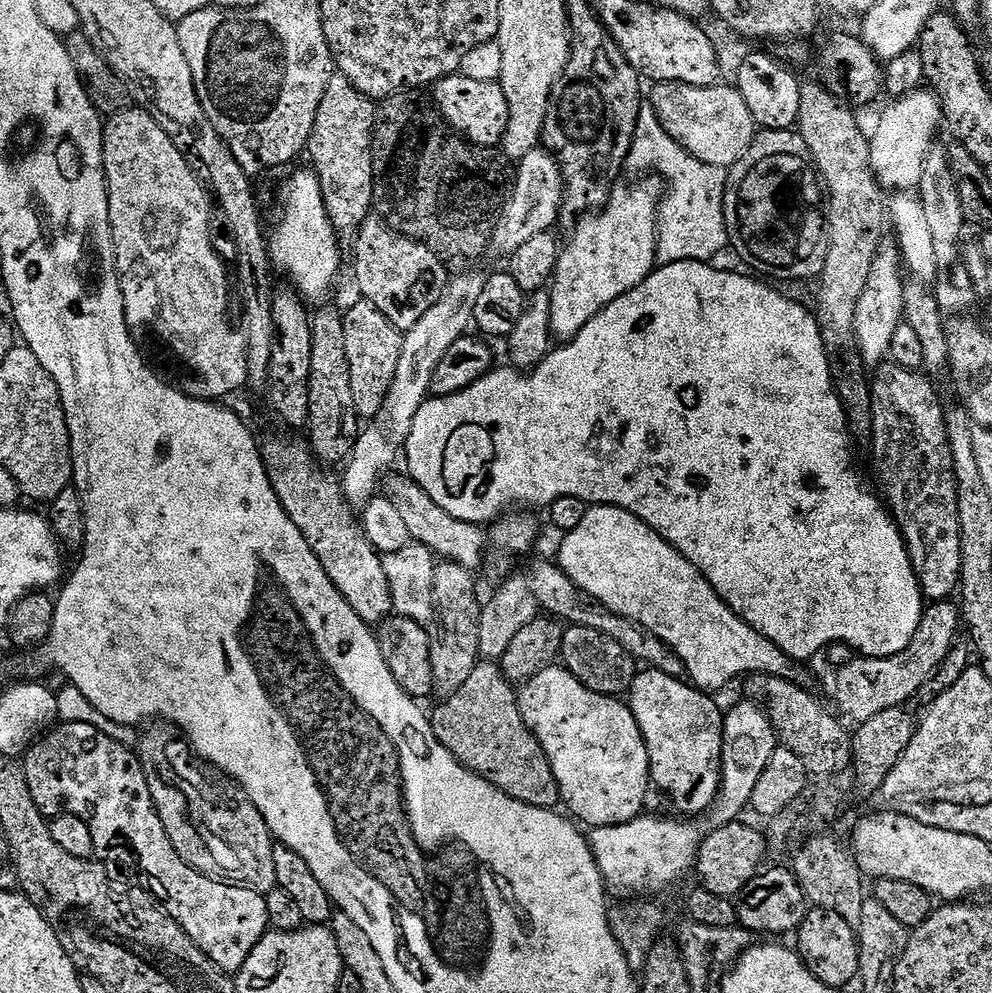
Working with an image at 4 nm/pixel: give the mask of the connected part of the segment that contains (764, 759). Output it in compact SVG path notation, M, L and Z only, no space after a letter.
M756 702L736 704L727 709L724 717L724 741L720 755L720 789L716 800L710 809L710 822L712 828L721 828L727 824L737 823L745 811L749 811L754 786L758 786L758 778L762 778L762 770L776 753L778 737L773 728L768 713Z

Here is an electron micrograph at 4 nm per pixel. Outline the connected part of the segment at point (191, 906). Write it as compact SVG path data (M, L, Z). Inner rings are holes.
M61 723L40 736L28 749L22 763L26 782L30 785L30 795L34 797L34 806L38 806L43 816L51 818L69 812L82 818L82 822L90 826L90 834L94 834L94 842L100 850L104 850L107 844L114 843L121 836L132 847L136 864L148 879L147 891L159 901L168 916L174 918L174 922L178 922L182 930L186 930L189 938L208 955L210 962L229 974L240 971L246 958L250 957L250 952L270 928L264 896L235 882L203 876L197 868L190 867L180 857L178 850L174 850L174 842L170 842L162 826L162 818L158 818L156 807L150 798L146 774L140 765L140 757L133 749L119 745L92 725Z

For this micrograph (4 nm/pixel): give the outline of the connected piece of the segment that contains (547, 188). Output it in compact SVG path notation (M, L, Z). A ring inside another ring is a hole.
M543 147L537 148L526 158L518 161L514 172L514 183L507 193L502 215L497 219L496 229L492 232L491 251L496 251L501 258L507 258L523 246L528 239L549 231L556 218L562 214L564 202L564 176L560 173L557 157Z

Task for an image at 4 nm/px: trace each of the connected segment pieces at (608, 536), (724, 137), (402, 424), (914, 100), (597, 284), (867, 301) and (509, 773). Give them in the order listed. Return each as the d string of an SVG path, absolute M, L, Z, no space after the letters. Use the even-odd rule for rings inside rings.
M608 504L589 507L586 518L582 518L578 530L570 530L561 540L564 541L560 544L560 557L558 557L560 569L583 590L585 596L602 602L602 606L606 606L606 610L610 610L622 618L630 618L630 622L642 625L647 632L658 637L684 663L687 679L695 687L699 688L701 692L716 694L719 688L726 687L731 680L736 680L739 676L741 678L747 678L756 674L760 669L760 646L762 646L762 639L752 640L751 626L745 620L742 620L738 614L734 614L728 609L727 602L712 589L710 582L706 582L704 575L678 549L673 548L664 537L659 536L653 528L646 526L646 522L642 522L634 514L630 514L621 508L612 508Z
M653 83L652 97L650 103L658 122L694 158L706 162L710 166L718 166L722 169L729 169L746 154L746 150L752 145L752 139L756 137L758 126L746 107L746 102L742 102L742 94L734 86L724 88L723 83L715 84L709 88L702 86L690 86L689 84L658 84Z
M478 270L461 271L453 275L442 298L438 298L438 302L434 302L434 306L430 306L430 310L426 310L426 314L422 314L418 322L414 322L409 332L403 333L402 354L398 354L398 366L384 396L384 405L369 423L373 424L369 428L367 425L357 436L352 455L342 468L344 496L353 509L363 509L381 487L382 477L389 471L387 468L395 462L396 455L399 452L401 455L402 449L407 445L418 410L425 400L429 399L430 378L434 376L435 367L438 362L442 362L446 350L450 350L450 346L454 346L454 342L458 342L458 338L462 338L473 327L474 306L482 294L482 286L486 279L485 273L476 271Z
M917 90L912 93L908 93L905 96L893 99L888 109L880 116L880 121L876 124L876 129L870 132L870 158L872 159L872 173L875 174L876 180L880 183L881 189L889 190L893 193L898 192L912 192L913 190L919 189L920 183L922 182L922 170L926 166L926 158L930 154L930 150L937 143L936 131L942 128L942 113L940 110L940 99L936 97L936 93L931 90Z
M640 178L637 184L629 188L617 186L612 190L612 197L604 203L604 207L595 214L588 214L579 221L580 224L572 232L568 245L563 245L560 257L556 263L556 275L550 281L550 326L553 337L557 341L573 340L610 302L622 298L634 286L638 286L654 271L656 259L656 215L660 209L662 184L656 178Z
M885 238L874 254L874 266L870 266L870 278L866 278L866 290L862 290L862 298L858 298L858 310L854 314L855 348L859 350L865 365L879 366L889 359L894 330L898 330L904 318L905 283L900 246L895 239Z
M480 662L456 693L431 713L432 729L456 761L490 781L526 806L555 809L561 803L560 787L542 746L520 713L517 689L504 676L499 663Z

